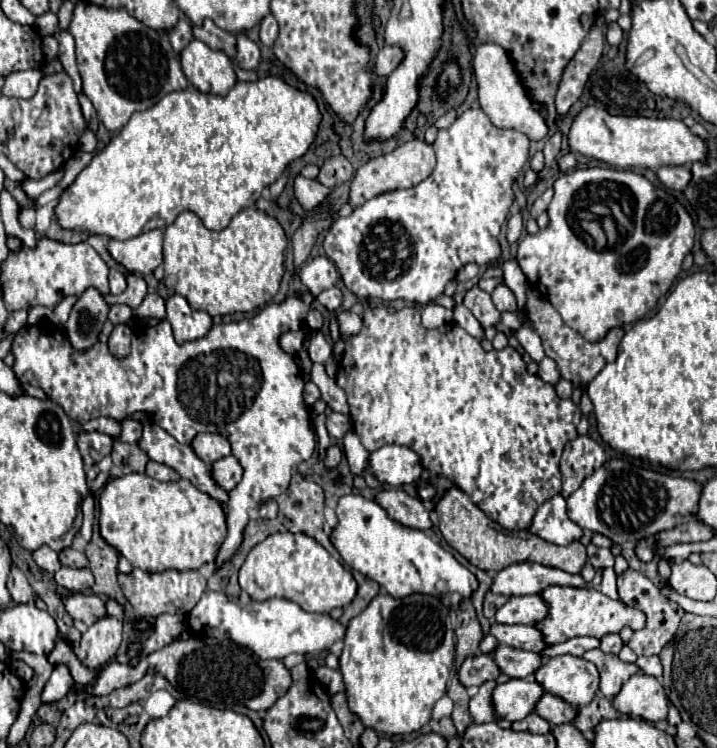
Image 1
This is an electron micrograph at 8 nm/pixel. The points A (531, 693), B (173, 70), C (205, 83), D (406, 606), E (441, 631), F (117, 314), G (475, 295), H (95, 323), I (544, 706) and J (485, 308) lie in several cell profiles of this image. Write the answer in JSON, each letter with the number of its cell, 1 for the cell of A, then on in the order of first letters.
{"A":1,"B":2,"C":3,"D":4,"E":4,"F":5,"G":6,"H":7,"I":8,"J":6}

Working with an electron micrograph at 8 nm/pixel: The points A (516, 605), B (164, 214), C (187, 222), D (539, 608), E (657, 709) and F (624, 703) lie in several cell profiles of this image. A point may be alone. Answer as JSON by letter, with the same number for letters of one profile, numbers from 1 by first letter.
{"A":1,"B":2,"C":3,"D":1,"E":4,"F":4}

